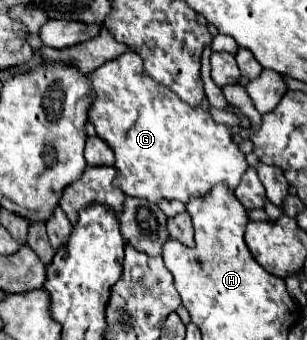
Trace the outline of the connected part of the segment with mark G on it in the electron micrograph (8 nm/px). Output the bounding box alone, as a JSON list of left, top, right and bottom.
[89,52,249,204]

